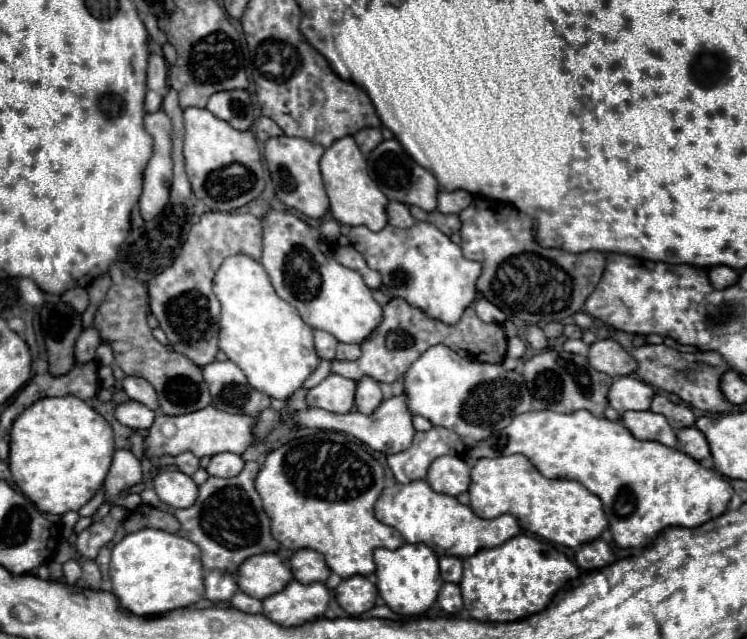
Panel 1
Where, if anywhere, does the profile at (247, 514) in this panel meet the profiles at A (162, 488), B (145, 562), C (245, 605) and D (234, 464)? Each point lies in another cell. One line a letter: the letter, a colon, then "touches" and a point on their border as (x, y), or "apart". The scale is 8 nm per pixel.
A: touches (174, 506)
B: touches (197, 546)
C: apart
D: touches (230, 476)

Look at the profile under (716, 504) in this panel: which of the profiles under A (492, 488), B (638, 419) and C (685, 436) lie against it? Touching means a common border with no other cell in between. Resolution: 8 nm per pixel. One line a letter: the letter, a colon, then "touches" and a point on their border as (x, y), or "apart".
A: touches (553, 478)
B: touches (646, 440)
C: touches (687, 454)

